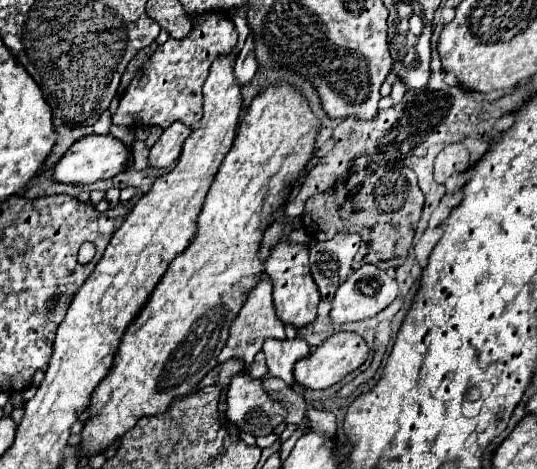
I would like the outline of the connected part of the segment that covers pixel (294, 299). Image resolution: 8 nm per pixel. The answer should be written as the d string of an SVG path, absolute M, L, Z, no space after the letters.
M293 243L275 245L265 261L265 273L273 281L273 305L277 317L285 325L293 325L295 329L313 323L313 319L317 317L317 305L321 301L321 295L309 273L309 249L305 245L293 245Z

